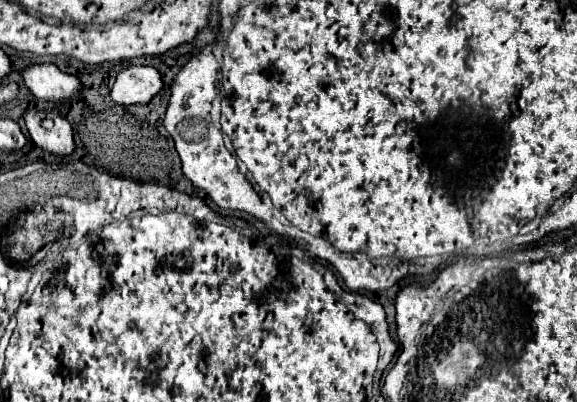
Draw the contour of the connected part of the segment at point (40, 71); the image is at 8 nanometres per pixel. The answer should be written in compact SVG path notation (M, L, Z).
M34 64L22 70L24 84L36 98L62 100L80 92L80 80L76 76L60 72L54 64Z

